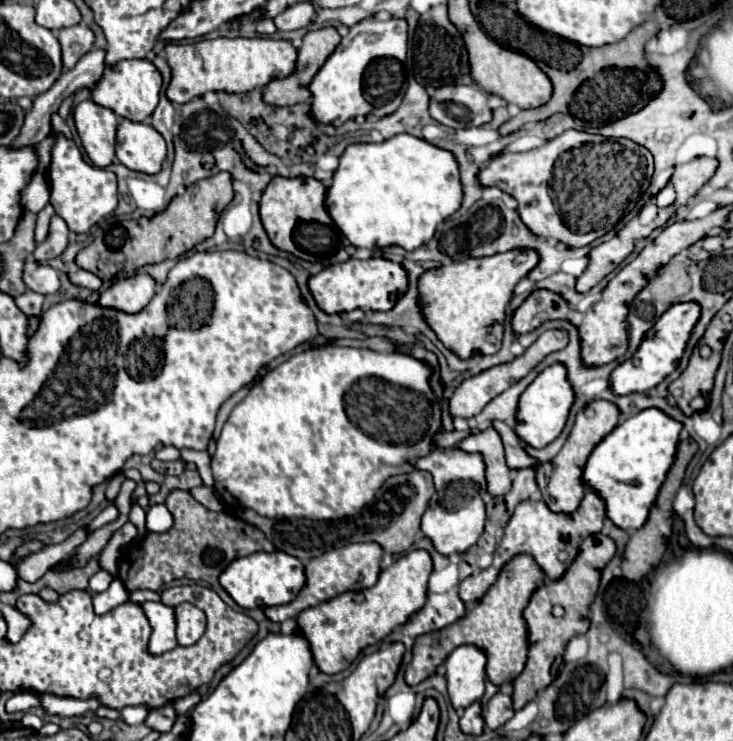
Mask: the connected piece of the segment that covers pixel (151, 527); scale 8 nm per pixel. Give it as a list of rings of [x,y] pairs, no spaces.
[[[159,503],[159,505],[147,507],[147,531],[163,533],[163,531],[169,531],[171,525],[173,525],[173,515],[165,505]]]

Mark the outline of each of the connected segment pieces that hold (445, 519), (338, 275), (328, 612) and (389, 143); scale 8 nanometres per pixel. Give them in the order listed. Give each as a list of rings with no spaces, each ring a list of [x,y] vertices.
[[[437,447],[431,455],[421,457],[415,467],[429,471],[435,479],[435,495],[429,501],[429,507],[421,519],[423,533],[433,541],[435,549],[443,555],[467,551],[471,545],[477,543],[485,527],[483,495],[487,493],[487,479],[483,455],[467,453],[459,447],[453,449]]]
[[[371,257],[365,261],[349,259],[345,263],[331,265],[309,279],[309,289],[317,301],[317,305],[325,313],[343,313],[343,311],[389,311],[393,303],[397,303],[407,291],[409,279],[403,265],[383,259]]]
[[[409,551],[401,555],[391,567],[383,569],[379,581],[373,587],[361,591],[347,591],[319,603],[317,607],[305,609],[297,617],[295,631],[307,637],[315,665],[327,675],[339,673],[347,669],[365,647],[379,643],[397,625],[405,623],[413,613],[423,607],[427,599],[427,581],[431,571],[433,561],[427,551]]]
[[[401,133],[383,143],[353,143],[341,155],[333,183],[327,189],[327,211],[341,229],[341,233],[355,247],[387,247],[401,245],[413,251],[433,237],[433,227],[453,215],[461,207],[463,191],[459,181],[459,167],[455,155],[425,139]]]

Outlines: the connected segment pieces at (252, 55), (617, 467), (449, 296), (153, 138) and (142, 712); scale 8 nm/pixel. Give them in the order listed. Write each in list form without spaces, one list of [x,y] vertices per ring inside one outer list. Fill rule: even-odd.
[[[237,37],[237,39],[201,39],[195,43],[167,43],[167,61],[173,69],[173,79],[167,97],[173,103],[187,103],[207,91],[247,93],[255,87],[265,87],[273,79],[283,79],[295,71],[297,49],[283,39],[271,37]]]
[[[645,409],[619,423],[589,455],[583,479],[607,505],[609,519],[621,529],[639,529],[645,525],[659,487],[673,465],[677,441],[683,425],[661,409]]]
[[[511,249],[507,253],[495,253],[491,257],[467,257],[463,261],[443,265],[437,269],[427,271],[419,279],[419,291],[421,291],[421,303],[423,303],[423,315],[429,323],[429,327],[437,333],[437,337],[443,341],[445,347],[455,351],[461,359],[469,359],[475,355],[489,355],[499,351],[501,339],[503,339],[503,321],[507,305],[513,299],[515,285],[529,275],[533,267],[537,267],[539,255],[533,249]],[[487,335],[495,335],[497,341],[489,343]]]
[[[121,119],[117,127],[117,145],[119,161],[139,173],[159,173],[167,155],[165,139],[151,125],[135,123]]]
[[[139,705],[139,707],[125,707],[121,711],[121,719],[125,723],[129,723],[129,725],[139,725],[139,723],[143,723],[147,719],[149,711],[151,709],[149,707],[143,707],[143,705]]]

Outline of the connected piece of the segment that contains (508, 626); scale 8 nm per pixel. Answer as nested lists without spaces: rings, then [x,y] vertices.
[[[531,555],[513,557],[503,569],[493,587],[483,595],[483,599],[473,607],[463,619],[443,627],[441,631],[431,631],[417,637],[413,645],[413,659],[405,669],[407,685],[417,685],[427,679],[435,669],[447,659],[447,655],[459,645],[477,645],[487,655],[487,677],[495,685],[511,683],[523,671],[527,661],[527,625],[523,619],[523,609],[527,607],[533,591],[545,583],[543,569],[535,563]]]

